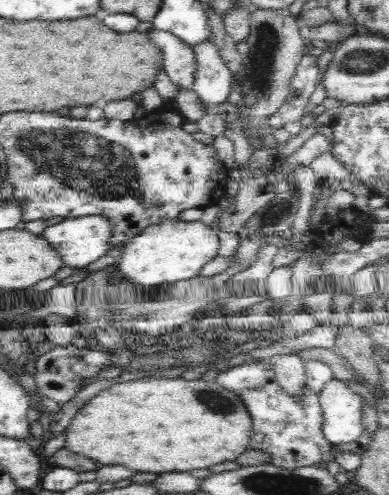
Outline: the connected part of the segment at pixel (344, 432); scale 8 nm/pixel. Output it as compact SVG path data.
M331 379L323 388L317 392L319 403L322 407L321 434L329 444L350 444L356 442L357 438L365 431L362 425L361 396L352 393L339 379Z

